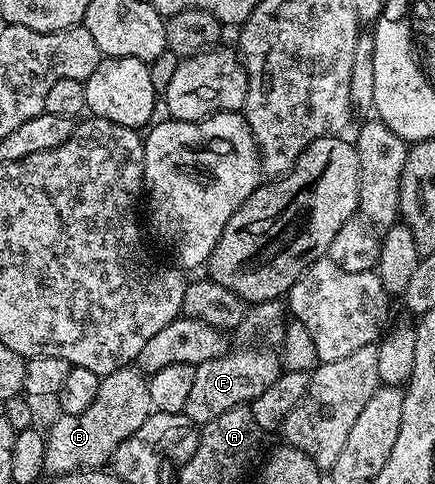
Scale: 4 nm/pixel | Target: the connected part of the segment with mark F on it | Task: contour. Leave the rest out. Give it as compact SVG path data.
M279 300L261 301L245 312L231 334L230 348L196 366L194 384L183 411L193 425L203 427L226 411L247 406L280 377L285 330L286 309Z

